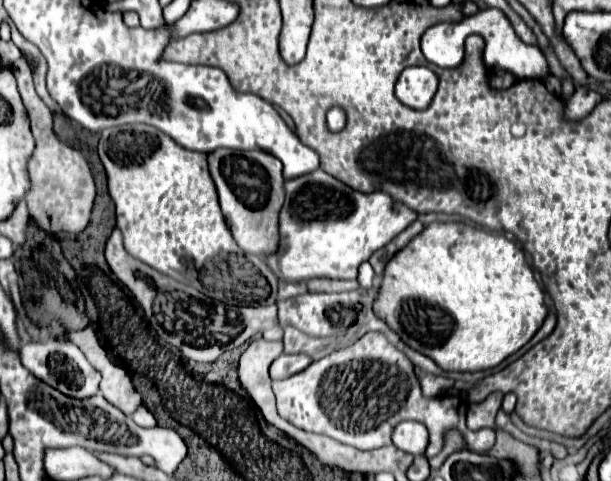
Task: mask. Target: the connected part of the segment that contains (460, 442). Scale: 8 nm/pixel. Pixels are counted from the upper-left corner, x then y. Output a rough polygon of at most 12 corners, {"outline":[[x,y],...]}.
{"outline":[[458,430],[444,434],[444,448],[434,458],[446,458],[456,450],[468,450]]}

